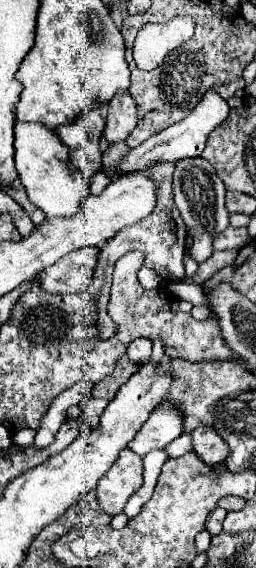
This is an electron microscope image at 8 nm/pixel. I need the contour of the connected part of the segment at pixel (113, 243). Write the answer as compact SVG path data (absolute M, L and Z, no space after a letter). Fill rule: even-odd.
M162 164L156 166L152 170L152 178L156 180L156 188L158 188L158 202L156 208L150 216L142 218L138 224L122 228L112 240L108 240L108 244L100 250L98 254L98 264L96 264L96 272L92 278L92 284L88 286L88 294L94 298L96 310L98 310L98 334L100 338L110 338L116 332L116 324L112 322L112 318L108 316L108 300L110 300L110 288L112 288L112 272L116 262L132 252L132 250L140 250L145 256L145 266L152 268L158 276L162 276L168 282L182 282L186 278L184 272L184 252L186 252L186 224L180 218L180 212L174 204L174 196L172 196L172 172L174 172L174 164Z

